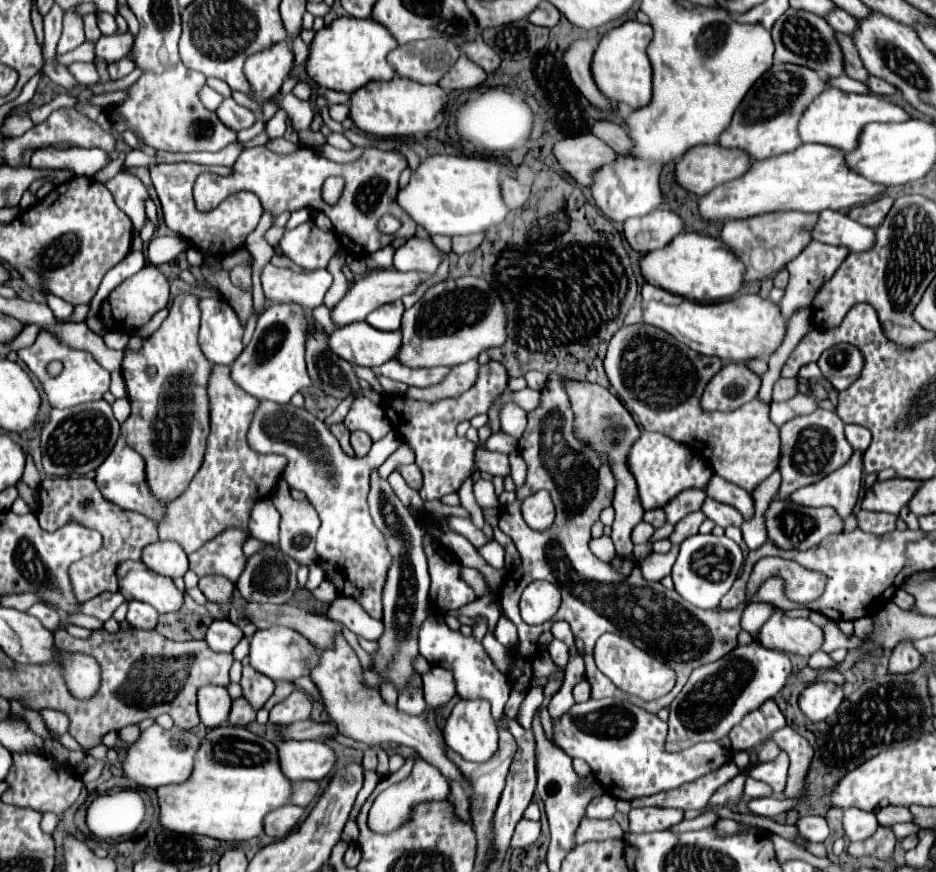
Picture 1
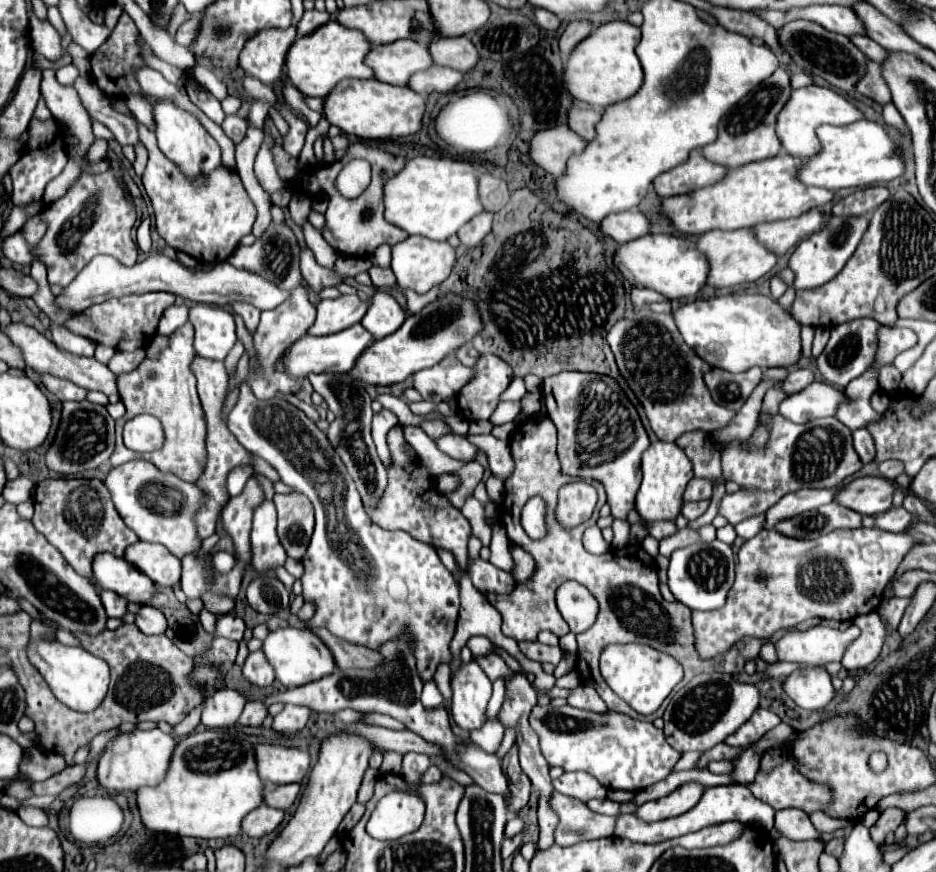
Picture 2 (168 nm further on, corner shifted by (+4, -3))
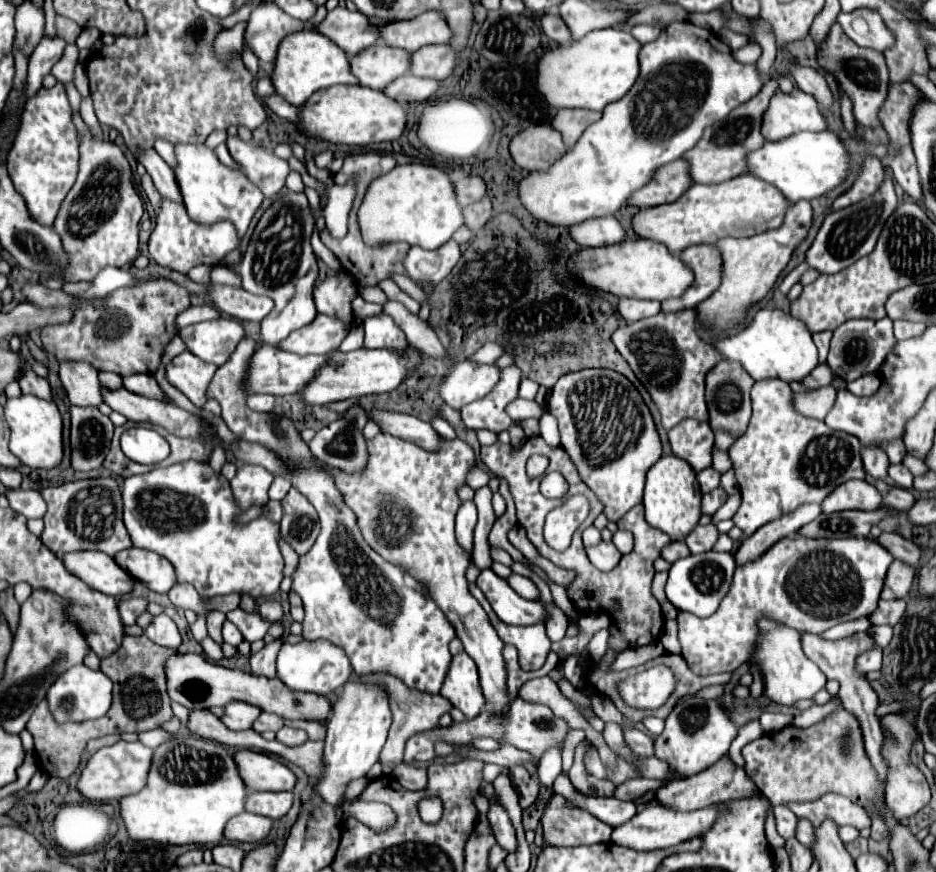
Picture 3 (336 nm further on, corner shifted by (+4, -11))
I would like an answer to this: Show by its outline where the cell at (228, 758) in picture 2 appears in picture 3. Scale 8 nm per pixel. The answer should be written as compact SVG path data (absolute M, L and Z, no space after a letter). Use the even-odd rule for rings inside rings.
M177 736L155 748L147 786L139 794L119 800L121 820L133 840L153 840L159 844L219 844L223 840L223 826L245 810L247 788L237 772L233 756L217 742L195 736Z

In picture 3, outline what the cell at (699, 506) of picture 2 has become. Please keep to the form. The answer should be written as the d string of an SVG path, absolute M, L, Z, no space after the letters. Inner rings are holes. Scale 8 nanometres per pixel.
M721 486L703 494L703 514L715 514L725 500L727 500L727 492Z

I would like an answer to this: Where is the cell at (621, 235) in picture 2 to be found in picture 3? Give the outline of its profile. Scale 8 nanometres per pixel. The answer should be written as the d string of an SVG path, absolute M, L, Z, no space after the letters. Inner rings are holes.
M607 216L607 218L593 218L591 222L579 222L577 226L571 226L569 236L579 246L597 248L597 246L617 244L625 240L625 230L613 216Z

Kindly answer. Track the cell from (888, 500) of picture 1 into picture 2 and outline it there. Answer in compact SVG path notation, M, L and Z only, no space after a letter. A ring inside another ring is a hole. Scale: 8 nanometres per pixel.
M865 476L865 478L855 478L835 496L835 500L859 514L875 516L891 508L893 494L895 494L895 484L891 480L881 476Z

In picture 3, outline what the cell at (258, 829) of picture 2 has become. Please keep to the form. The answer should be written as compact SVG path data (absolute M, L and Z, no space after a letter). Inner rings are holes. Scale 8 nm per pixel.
M243 812L225 826L225 838L231 842L261 842L273 826L271 818L261 818L251 812Z

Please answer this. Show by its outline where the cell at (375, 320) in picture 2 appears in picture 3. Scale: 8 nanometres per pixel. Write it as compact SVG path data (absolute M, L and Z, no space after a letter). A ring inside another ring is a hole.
M379 314L363 320L365 326L365 348L387 348L387 350L407 350L409 342L401 328L387 316Z

